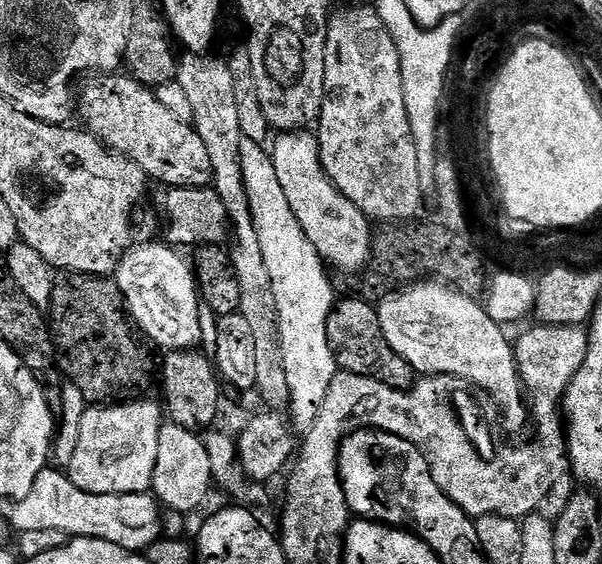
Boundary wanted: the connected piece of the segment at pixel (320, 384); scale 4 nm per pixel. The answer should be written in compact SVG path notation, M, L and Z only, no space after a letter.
M243 140L242 174L244 175L244 191L248 191L248 203L252 223L256 227L256 235L260 235L260 251L264 254L264 264L268 267L268 276L272 279L272 295L276 295L276 311L278 312L278 330L280 343L284 347L284 371L288 374L288 391L290 392L289 416L299 434L305 435L320 416L320 407L324 407L324 399L328 399L328 387L332 387L334 374L339 367L334 362L334 352L328 343L328 315L334 309L336 296L330 286L327 266L321 255L308 243L308 235L296 223L296 215L292 215L292 207L288 207L288 199L284 196L284 187L280 187L280 179L276 176L273 156L262 150L257 141Z

